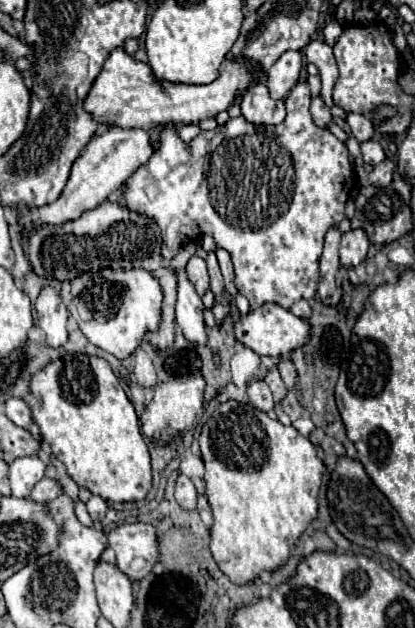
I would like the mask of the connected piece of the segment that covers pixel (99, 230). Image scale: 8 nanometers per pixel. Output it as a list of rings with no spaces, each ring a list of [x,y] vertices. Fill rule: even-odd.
[[[104,201],[96,209],[84,213],[78,221],[66,223],[66,227],[38,227],[38,231],[30,231],[26,239],[26,247],[30,247],[32,269],[40,275],[40,267],[48,279],[74,279],[84,271],[96,271],[100,267],[112,269],[130,269],[142,267],[154,271],[158,275],[164,289],[164,307],[162,307],[162,327],[156,333],[146,333],[146,341],[154,347],[170,347],[174,341],[174,299],[176,299],[176,279],[174,271],[164,267],[164,259],[160,255],[162,239],[158,235],[158,227],[150,223],[150,219],[142,215],[134,215],[126,211],[118,203]]]

